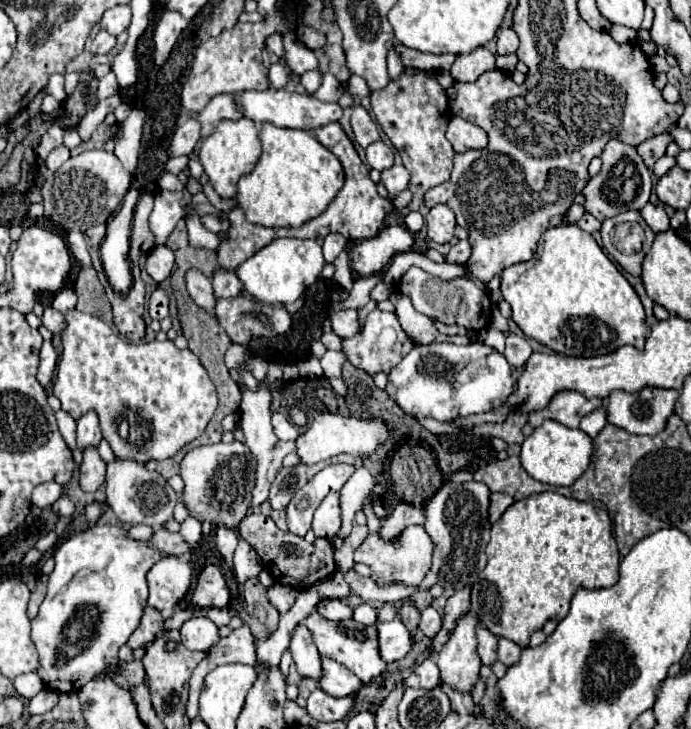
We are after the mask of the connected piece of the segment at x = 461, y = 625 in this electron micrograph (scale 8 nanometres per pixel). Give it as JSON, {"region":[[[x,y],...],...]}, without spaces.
{"region":[[[464,612],[456,622],[450,640],[436,656],[442,682],[450,684],[460,692],[472,690],[482,666],[476,652],[478,646],[476,626],[478,626],[478,618],[472,612]]]}

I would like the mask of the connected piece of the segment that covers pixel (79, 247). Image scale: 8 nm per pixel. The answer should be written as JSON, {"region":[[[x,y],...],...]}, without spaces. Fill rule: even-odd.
{"region":[[[70,232],[68,234],[68,246],[74,254],[74,258],[82,264],[82,266],[90,266],[90,254],[88,254],[88,246],[86,246],[86,240],[80,232]]]}

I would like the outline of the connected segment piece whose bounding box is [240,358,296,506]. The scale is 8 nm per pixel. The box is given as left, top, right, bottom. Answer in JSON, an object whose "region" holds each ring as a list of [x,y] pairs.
{"region":[[[246,358],[242,364],[240,364],[242,370],[248,370],[256,380],[258,380],[258,388],[256,390],[250,390],[246,384],[240,384],[242,388],[242,404],[240,404],[240,426],[242,426],[242,432],[246,436],[246,446],[250,448],[250,452],[254,454],[258,466],[256,466],[256,486],[252,490],[252,506],[258,506],[262,504],[266,498],[268,498],[268,490],[270,490],[270,484],[274,480],[274,476],[280,472],[282,468],[282,458],[296,450],[296,444],[292,442],[282,442],[276,438],[276,434],[272,432],[272,424],[270,424],[270,404],[272,404],[272,396],[270,396],[270,388],[266,384],[266,370],[268,370],[268,362],[264,358]]]}

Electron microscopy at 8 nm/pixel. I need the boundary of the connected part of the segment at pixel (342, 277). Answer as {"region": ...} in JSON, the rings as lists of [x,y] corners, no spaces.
{"region":[[[340,252],[340,254],[338,254],[338,260],[334,262],[334,266],[336,266],[334,280],[336,280],[342,288],[352,288],[354,278],[352,278],[352,270],[350,270],[350,260],[348,260],[348,254],[346,254],[346,252]]]}

